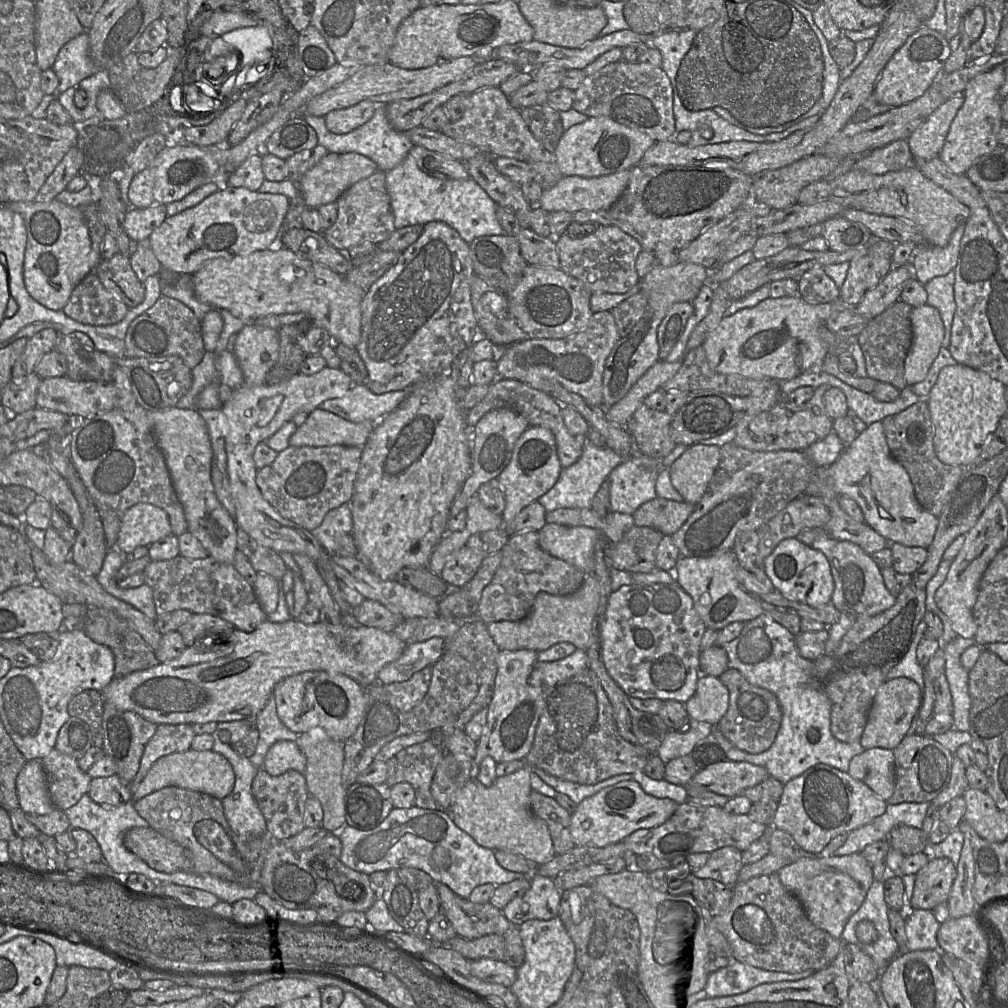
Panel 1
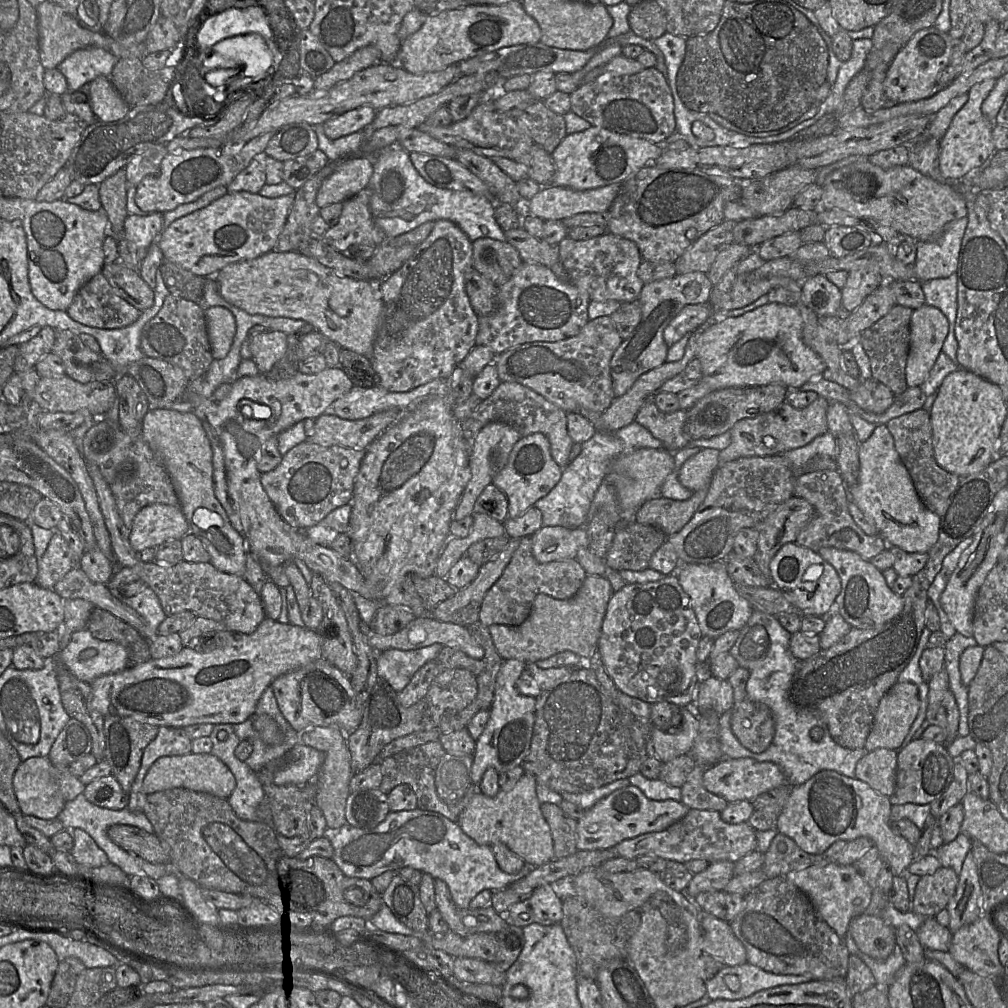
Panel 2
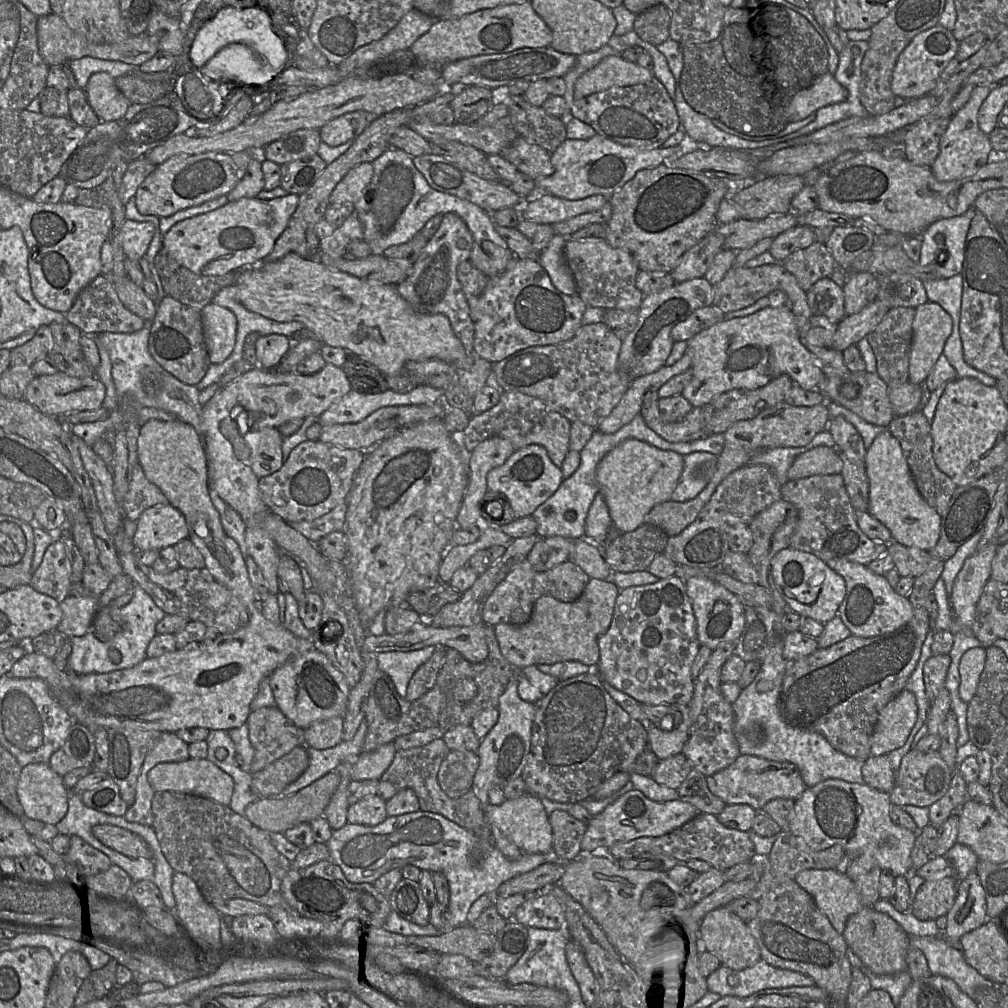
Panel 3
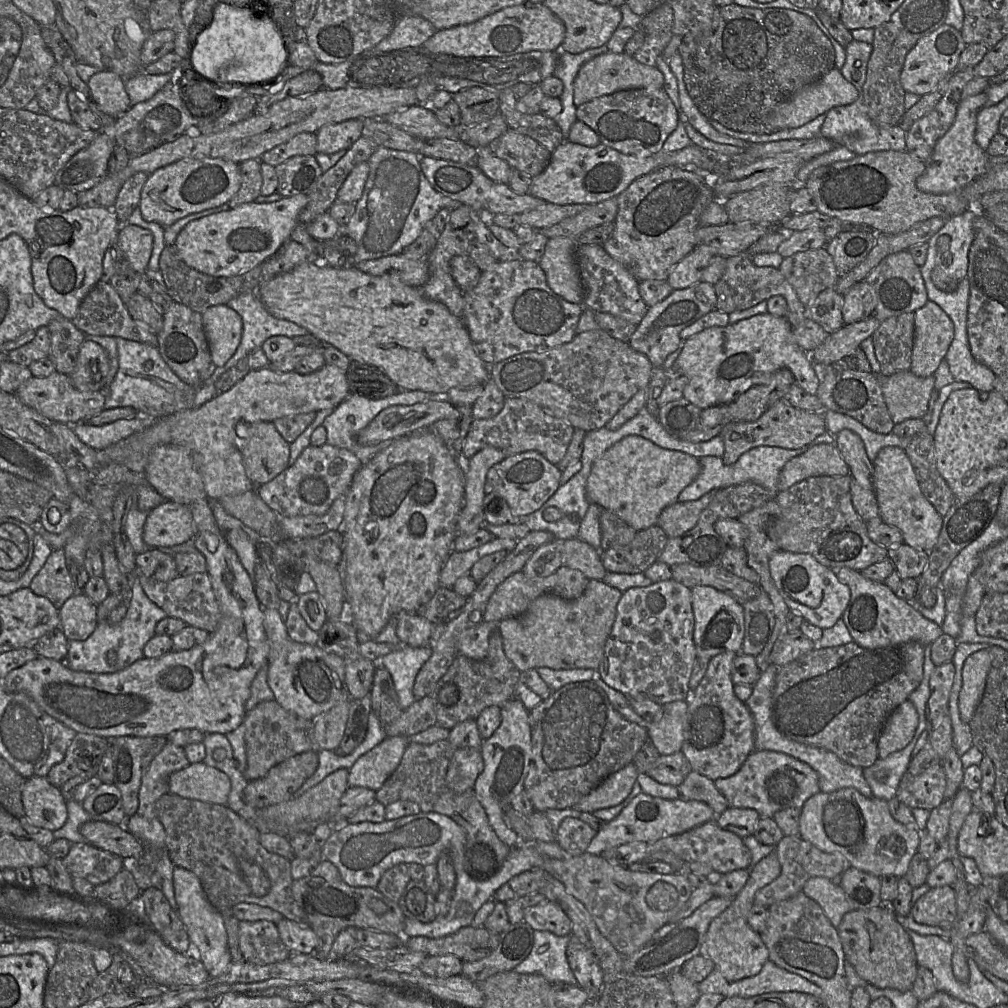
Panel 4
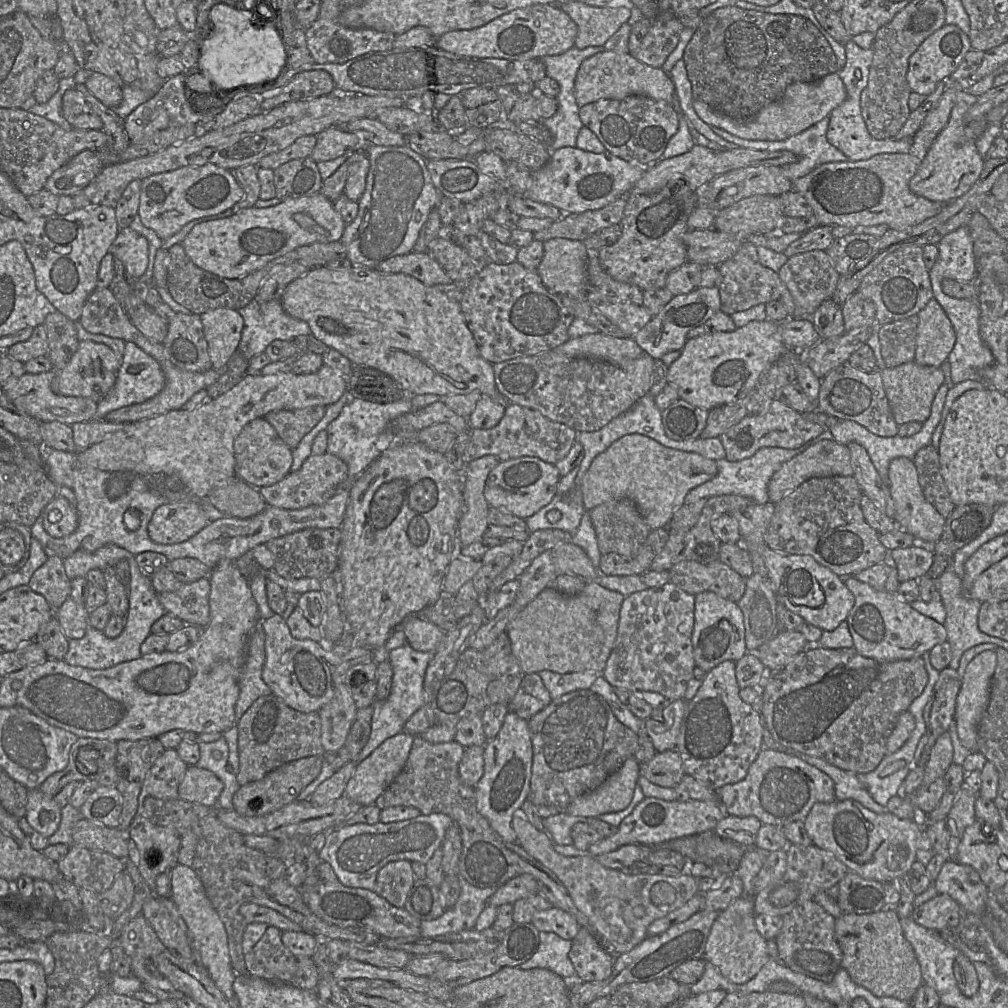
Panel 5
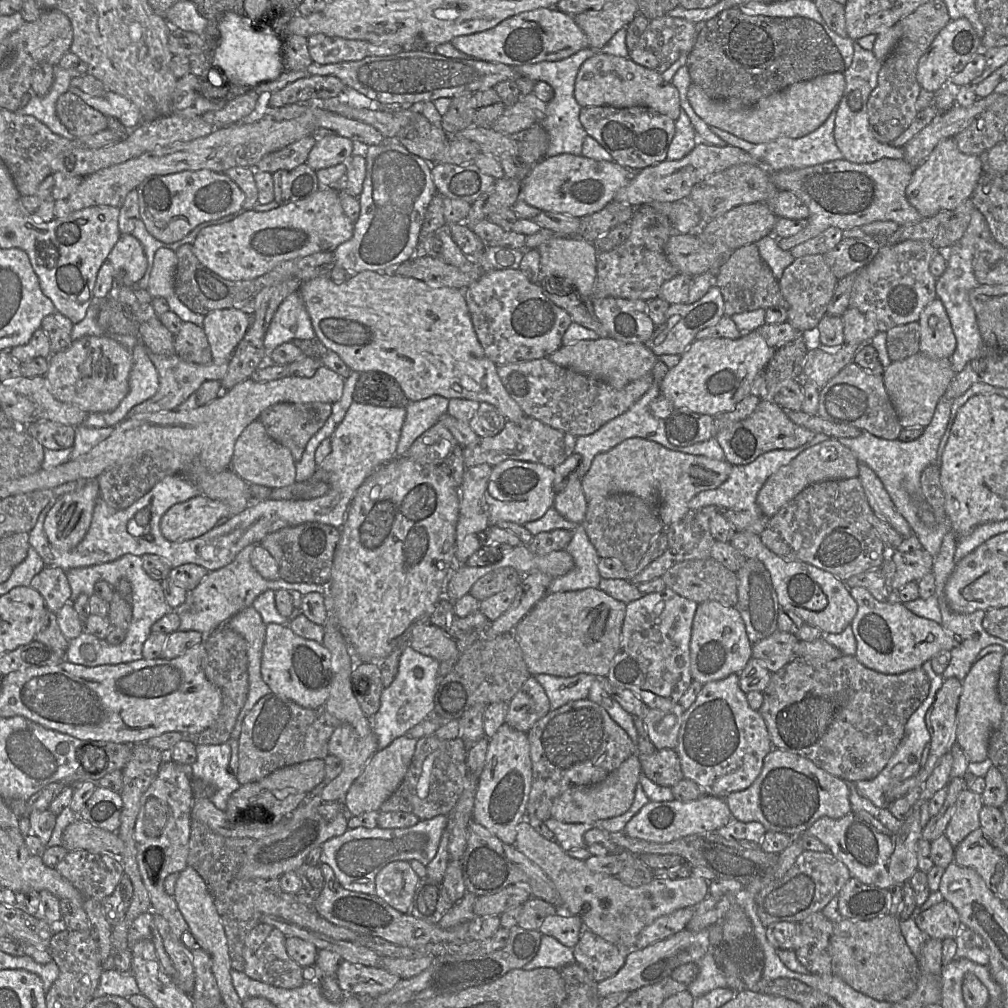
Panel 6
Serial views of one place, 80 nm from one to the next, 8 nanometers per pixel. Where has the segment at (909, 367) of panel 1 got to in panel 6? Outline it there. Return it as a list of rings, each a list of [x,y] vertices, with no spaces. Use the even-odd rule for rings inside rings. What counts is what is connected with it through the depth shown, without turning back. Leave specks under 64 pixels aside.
[[[935,298],[921,312],[919,353],[935,359],[950,359],[956,349],[949,317],[943,303]]]

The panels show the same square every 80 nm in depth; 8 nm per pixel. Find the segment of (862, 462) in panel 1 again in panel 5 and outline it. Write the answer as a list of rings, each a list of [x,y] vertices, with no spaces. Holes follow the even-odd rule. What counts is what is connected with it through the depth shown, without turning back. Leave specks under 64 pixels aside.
[[[898,457],[890,462],[888,488],[895,508],[894,521],[899,528],[910,533],[921,545],[934,545],[944,530],[945,518],[926,500],[918,480],[914,462]]]

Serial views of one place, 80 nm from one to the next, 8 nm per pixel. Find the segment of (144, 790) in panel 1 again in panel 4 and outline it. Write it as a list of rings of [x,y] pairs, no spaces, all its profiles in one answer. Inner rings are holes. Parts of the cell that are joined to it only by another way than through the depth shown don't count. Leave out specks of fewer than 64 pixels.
[[[202,762],[190,763],[168,778],[169,793],[183,798],[227,805],[230,778],[221,770]]]

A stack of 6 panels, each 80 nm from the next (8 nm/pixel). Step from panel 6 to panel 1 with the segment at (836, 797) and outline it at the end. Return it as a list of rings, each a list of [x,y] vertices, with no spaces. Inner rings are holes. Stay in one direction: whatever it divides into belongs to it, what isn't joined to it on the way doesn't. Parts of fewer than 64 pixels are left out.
[[[726,759],[699,770],[689,784],[731,798],[768,777],[770,775],[762,766]]]

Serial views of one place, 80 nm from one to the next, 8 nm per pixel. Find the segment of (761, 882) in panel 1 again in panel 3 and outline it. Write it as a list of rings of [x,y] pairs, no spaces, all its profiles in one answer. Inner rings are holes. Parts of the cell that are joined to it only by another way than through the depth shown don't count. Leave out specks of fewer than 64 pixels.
[[[789,880],[770,889],[758,903],[757,915],[746,925],[759,948],[761,960],[812,978],[831,999],[846,1003],[851,982],[850,951],[842,934],[835,930],[812,896]]]

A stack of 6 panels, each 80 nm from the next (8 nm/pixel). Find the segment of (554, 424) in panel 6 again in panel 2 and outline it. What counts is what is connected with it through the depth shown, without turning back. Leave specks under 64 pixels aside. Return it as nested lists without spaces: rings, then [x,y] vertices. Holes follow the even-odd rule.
[[[601,316],[567,339],[525,343],[496,354],[494,364],[501,382],[519,383],[566,413],[580,409],[603,413],[615,399],[610,361],[622,340],[610,316]]]

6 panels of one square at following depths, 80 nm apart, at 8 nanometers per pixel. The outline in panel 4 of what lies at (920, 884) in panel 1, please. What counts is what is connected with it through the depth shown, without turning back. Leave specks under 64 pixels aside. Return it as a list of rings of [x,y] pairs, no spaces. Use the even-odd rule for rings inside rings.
[[[951,886],[931,887],[911,906],[910,915],[919,924],[953,923],[957,917],[954,889]]]

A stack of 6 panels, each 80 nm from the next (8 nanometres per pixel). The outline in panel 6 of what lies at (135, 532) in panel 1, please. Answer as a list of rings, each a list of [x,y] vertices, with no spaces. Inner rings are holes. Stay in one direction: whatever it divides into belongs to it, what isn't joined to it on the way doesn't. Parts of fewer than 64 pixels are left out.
[[[199,495],[168,509],[161,518],[160,529],[168,541],[181,543],[205,534],[235,515],[228,504]]]

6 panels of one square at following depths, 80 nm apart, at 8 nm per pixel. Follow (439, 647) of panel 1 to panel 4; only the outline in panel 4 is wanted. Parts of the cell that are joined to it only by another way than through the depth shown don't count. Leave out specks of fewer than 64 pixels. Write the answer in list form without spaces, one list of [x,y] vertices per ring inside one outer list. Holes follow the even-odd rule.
[[[431,646],[411,647],[392,651],[379,659],[380,666],[391,675],[399,705],[407,708],[416,700],[413,695],[415,677],[422,665],[431,657]]]

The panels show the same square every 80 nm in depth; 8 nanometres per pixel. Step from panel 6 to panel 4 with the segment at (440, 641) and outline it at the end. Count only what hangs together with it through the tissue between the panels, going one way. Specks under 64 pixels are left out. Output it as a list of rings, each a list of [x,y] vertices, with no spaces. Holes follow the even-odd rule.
[[[400,611],[396,615],[396,635],[411,647],[425,647],[430,643],[434,624],[417,613]]]

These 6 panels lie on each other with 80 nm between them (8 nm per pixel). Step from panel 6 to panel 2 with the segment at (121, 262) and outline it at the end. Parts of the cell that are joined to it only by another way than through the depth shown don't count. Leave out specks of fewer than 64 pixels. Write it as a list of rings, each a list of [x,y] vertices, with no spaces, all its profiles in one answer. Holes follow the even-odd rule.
[[[163,213],[127,215],[124,221],[124,238],[142,250],[153,243],[163,229]]]

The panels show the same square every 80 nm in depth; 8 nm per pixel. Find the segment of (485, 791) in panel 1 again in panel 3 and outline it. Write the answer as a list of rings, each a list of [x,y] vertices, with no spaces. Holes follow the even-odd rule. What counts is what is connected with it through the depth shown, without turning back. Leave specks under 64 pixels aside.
[[[526,792],[522,796],[515,799],[506,799],[500,805],[488,804],[484,807],[484,814],[488,824],[493,828],[499,829],[509,840],[511,840],[523,853],[536,854],[536,853],[549,853],[553,847],[553,832],[551,824],[548,820],[541,799],[530,793]]]

